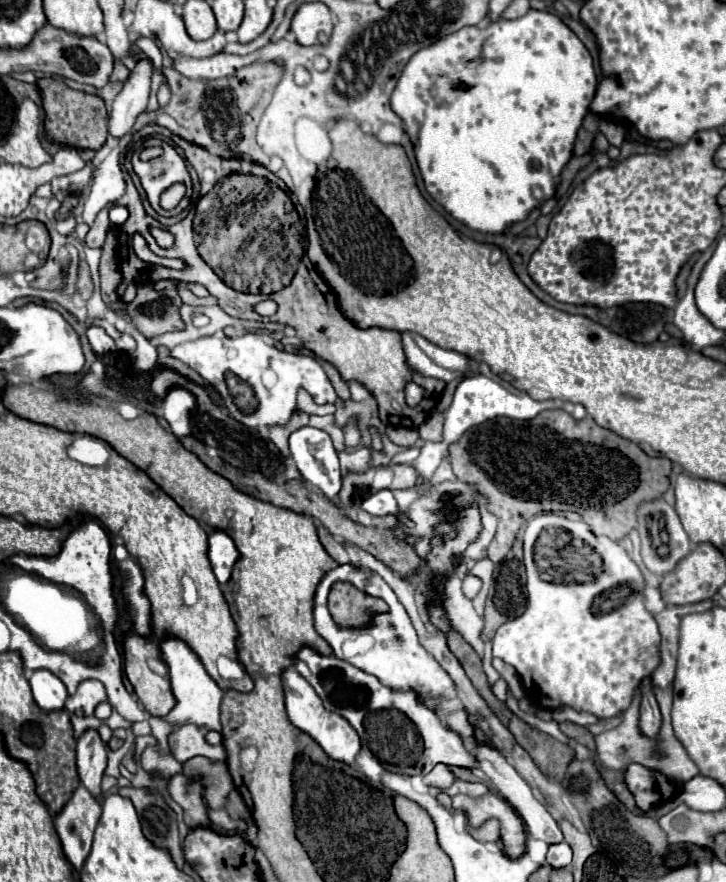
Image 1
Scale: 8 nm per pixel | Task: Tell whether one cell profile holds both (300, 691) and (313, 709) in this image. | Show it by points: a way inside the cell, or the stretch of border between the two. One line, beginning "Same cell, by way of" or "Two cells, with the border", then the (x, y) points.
Same cell, by way of (307, 698), (307, 709)

